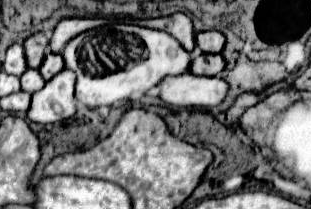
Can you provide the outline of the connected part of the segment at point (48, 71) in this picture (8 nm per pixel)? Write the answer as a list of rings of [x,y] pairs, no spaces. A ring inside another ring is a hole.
[[[48,53],[46,59],[44,59],[44,63],[42,63],[42,67],[40,67],[40,73],[42,73],[42,77],[46,81],[50,81],[50,77],[54,77],[56,73],[60,73],[62,69],[64,69],[62,57],[56,55],[56,53]]]

